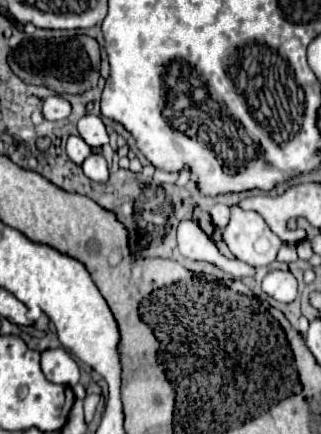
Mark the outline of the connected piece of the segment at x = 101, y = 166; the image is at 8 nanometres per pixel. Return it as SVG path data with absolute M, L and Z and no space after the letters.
M92 153L84 165L82 165L86 177L90 177L94 183L106 183L108 181L108 165L106 165L106 159L98 153Z

